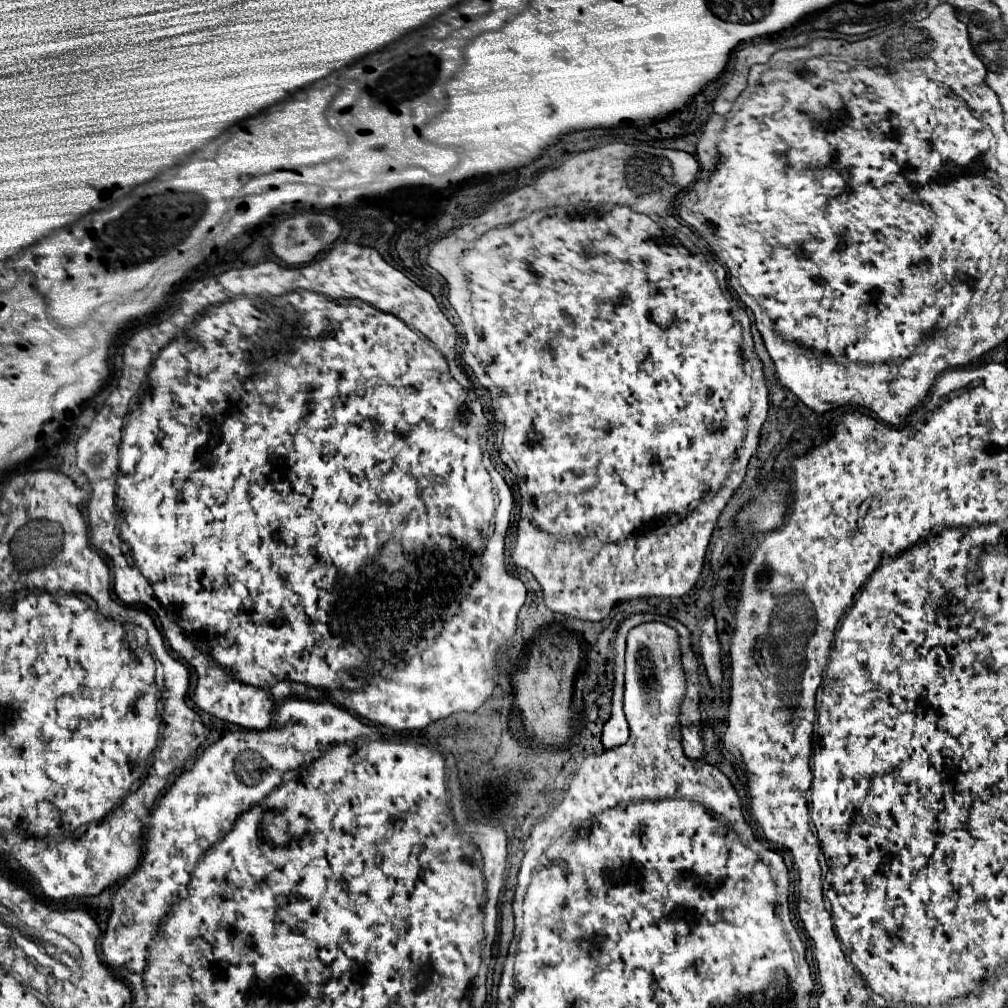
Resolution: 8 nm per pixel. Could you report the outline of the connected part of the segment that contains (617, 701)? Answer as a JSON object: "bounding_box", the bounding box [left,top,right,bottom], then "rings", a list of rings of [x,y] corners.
{"bounding_box":[602,674,628,748],"rings":[[[614,674],[614,698],[612,698],[612,716],[604,724],[602,732],[602,744],[604,748],[616,748],[628,740],[628,722],[622,710],[622,700],[624,700],[624,674]]]}

